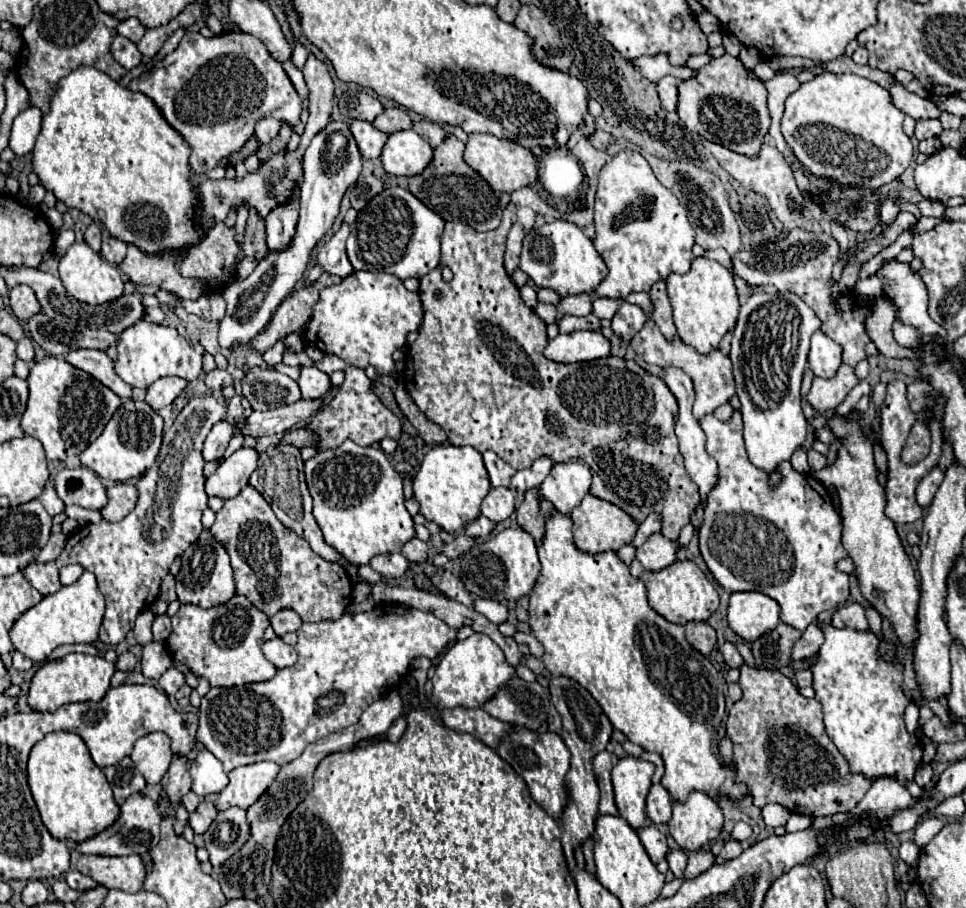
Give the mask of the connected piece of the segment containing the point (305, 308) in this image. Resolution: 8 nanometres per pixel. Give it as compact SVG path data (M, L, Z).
M321 274L321 278L311 284L309 288L299 288L291 298L287 298L279 310L275 312L271 326L267 332L259 334L253 340L253 348L259 352L267 352L279 338L295 332L295 334L303 334L305 332L305 324L309 324L309 316L313 314L313 304L317 302L317 296L323 288L339 284L341 278L339 276L331 276L331 274Z

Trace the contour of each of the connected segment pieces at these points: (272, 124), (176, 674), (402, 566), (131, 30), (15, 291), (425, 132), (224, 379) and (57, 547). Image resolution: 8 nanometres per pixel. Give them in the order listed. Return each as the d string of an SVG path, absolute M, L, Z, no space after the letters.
M263 118L263 120L259 120L259 122L257 122L257 126L255 126L255 136L259 138L259 142L261 142L261 144L267 144L267 142L271 142L271 140L277 136L279 126L281 126L281 122L279 122L279 120Z
M169 668L169 672L165 672L161 678L159 678L159 686L165 690L165 694L173 696L181 686L185 684L185 678L179 670L175 668Z
M393 552L393 554L379 554L375 558L371 558L371 568L375 572L379 572L383 578L391 580L391 578L399 578L407 572L409 568L409 560L399 554L399 552Z
M127 18L127 20L119 22L117 32L119 32L121 36L129 38L131 42L139 42L139 40L141 40L141 36L145 34L145 26L143 26L137 18Z
M29 286L9 288L9 306L19 320L27 320L41 310L41 306L35 298L35 292Z
M417 120L417 122L413 122L413 130L415 130L421 138L425 138L433 148L439 146L439 144L443 142L443 138L447 136L447 132L445 132L439 124L429 122L429 120Z
M215 368L215 370L211 370L211 372L205 376L205 384L207 384L207 388L211 388L211 390L223 390L223 388L227 388L227 386L233 386L233 376L231 376L227 370Z
M51 534L45 548L35 556L37 562L53 562L59 558L61 550L65 548L65 536L63 534Z

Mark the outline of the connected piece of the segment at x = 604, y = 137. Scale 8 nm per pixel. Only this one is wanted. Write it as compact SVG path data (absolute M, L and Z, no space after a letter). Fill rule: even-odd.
M599 130L592 133L588 137L588 140L593 146L595 146L595 148L605 151L607 146L613 142L614 137L608 132Z

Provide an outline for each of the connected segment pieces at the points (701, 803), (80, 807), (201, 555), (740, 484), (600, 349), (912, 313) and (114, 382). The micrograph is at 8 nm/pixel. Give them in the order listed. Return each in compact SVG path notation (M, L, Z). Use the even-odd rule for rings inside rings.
M691 792L685 802L673 802L669 834L683 850L701 850L723 828L721 808L705 792Z
M53 732L37 742L29 754L27 776L41 820L57 840L79 844L109 828L119 816L119 806L113 800L103 770L95 766L85 742L73 732Z
M203 534L193 546L185 550L181 556L183 564L179 574L175 576L177 582L177 600L181 604L197 604L201 608L213 608L217 604L225 604L235 596L235 584L233 584L233 570L229 564L229 556L225 548L215 542L213 536Z
M733 410L733 416L725 422L717 420L713 414L703 416L699 422L707 434L705 450L717 460L719 466L719 478L707 496L703 526L699 528L699 548L703 560L727 592L753 590L773 598L781 606L781 622L803 632L821 612L837 608L847 602L849 596L849 574L835 568L835 562L847 556L841 546L841 516L829 502L825 486L819 480L813 482L809 474L799 474L791 462L781 462L773 470L781 474L781 482L775 486L769 484L769 476L773 472L757 468L747 458L739 410Z
M571 332L549 340L545 352L553 362L591 362L609 356L609 340L601 332Z
M893 260L877 274L883 278L885 292L897 306L897 318L903 324L913 324L925 334L945 334L945 330L927 314L927 290L917 272L911 272L907 264L897 264Z
M73 350L65 356L65 360L69 364L73 364L75 368L89 372L93 378L97 378L101 384L105 384L107 388L111 388L123 402L131 398L131 386L125 384L113 370L113 360L105 354L105 352L97 352L97 350Z

